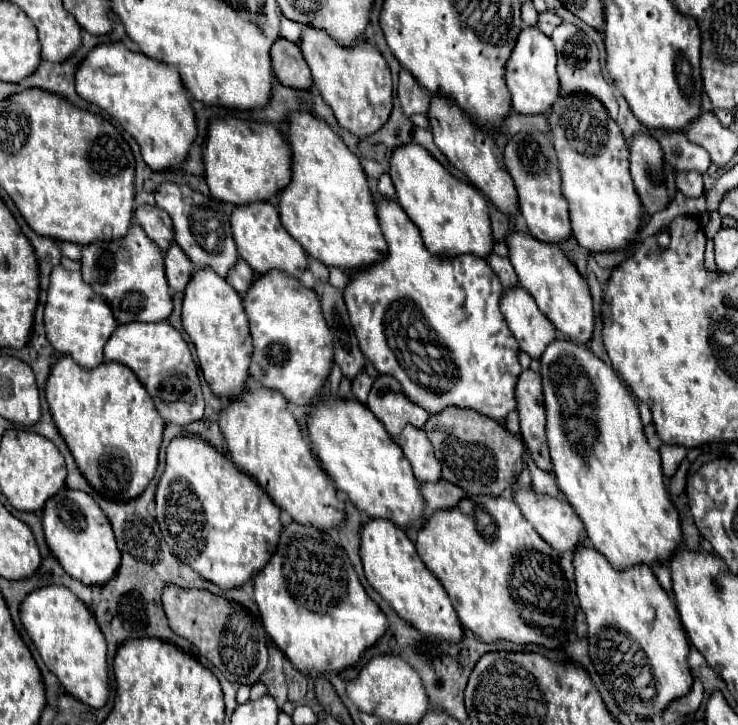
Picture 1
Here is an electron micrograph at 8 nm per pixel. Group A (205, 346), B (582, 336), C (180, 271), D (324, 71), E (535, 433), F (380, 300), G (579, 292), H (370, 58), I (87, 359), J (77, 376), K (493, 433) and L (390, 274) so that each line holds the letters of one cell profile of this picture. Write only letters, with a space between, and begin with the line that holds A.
A
B G
C
D H
E
F L
I
J
K

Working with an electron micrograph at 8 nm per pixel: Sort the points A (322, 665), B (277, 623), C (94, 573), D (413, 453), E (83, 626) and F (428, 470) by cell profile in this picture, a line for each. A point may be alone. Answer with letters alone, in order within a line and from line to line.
A B
C
D F
E

